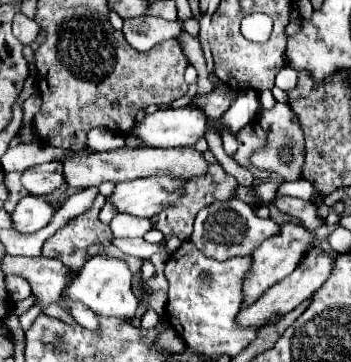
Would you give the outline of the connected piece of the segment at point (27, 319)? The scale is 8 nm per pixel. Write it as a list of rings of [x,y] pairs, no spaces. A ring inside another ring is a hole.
[[[33,306],[29,312],[21,314],[21,316],[19,316],[21,330],[23,330],[23,332],[25,332],[25,330],[29,330],[29,328],[31,328],[31,324],[33,324],[33,320],[35,320],[39,314],[41,314],[41,308],[39,308],[39,306]]]

